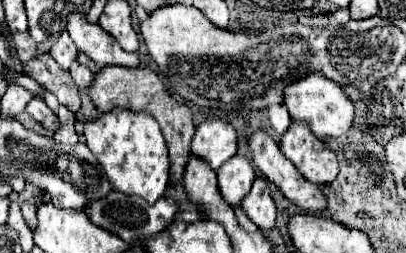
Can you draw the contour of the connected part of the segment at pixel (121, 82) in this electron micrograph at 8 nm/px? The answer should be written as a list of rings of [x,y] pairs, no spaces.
[[[106,66],[98,74],[94,74],[92,86],[90,86],[90,98],[96,104],[98,110],[110,112],[116,106],[130,108],[136,112],[152,114],[162,128],[168,152],[170,152],[170,182],[178,184],[182,180],[184,166],[190,156],[190,142],[194,136],[194,124],[192,124],[192,112],[188,106],[180,104],[168,94],[168,88],[158,78],[156,72],[150,68],[136,68],[136,70],[124,70],[124,66]]]

